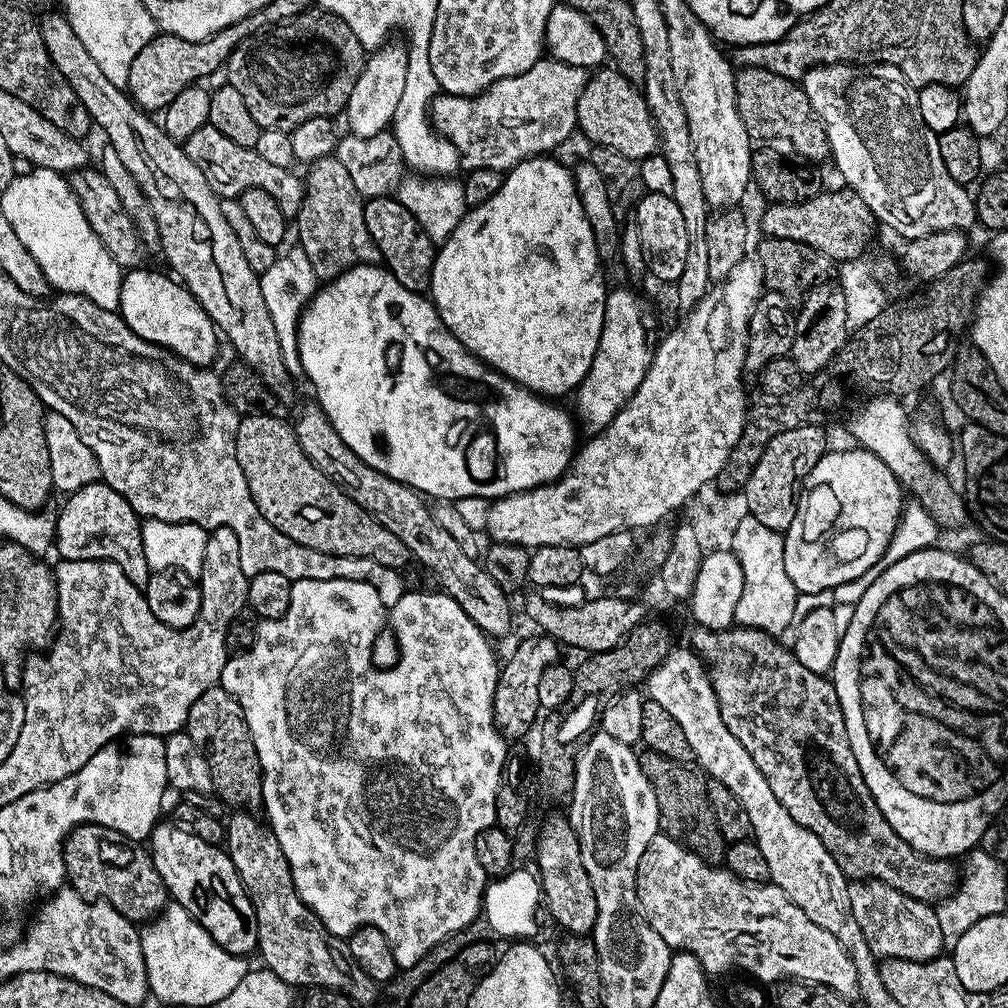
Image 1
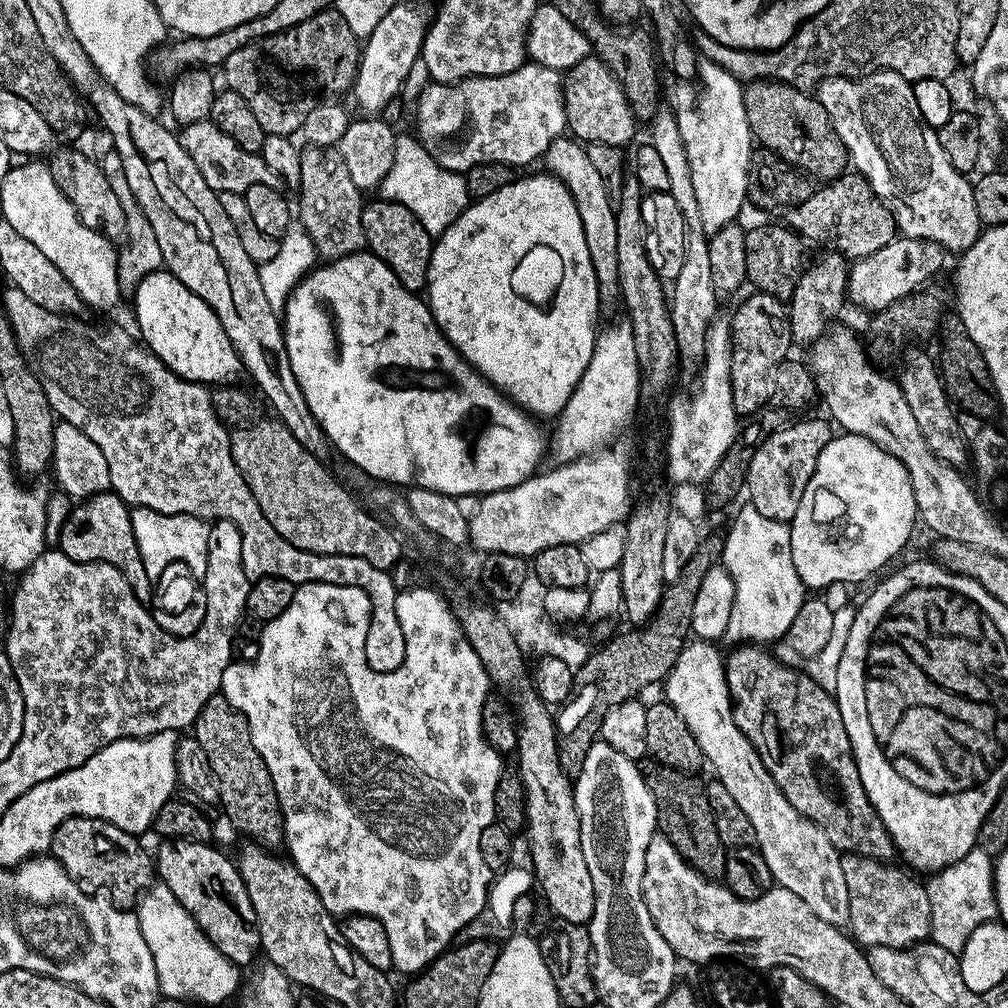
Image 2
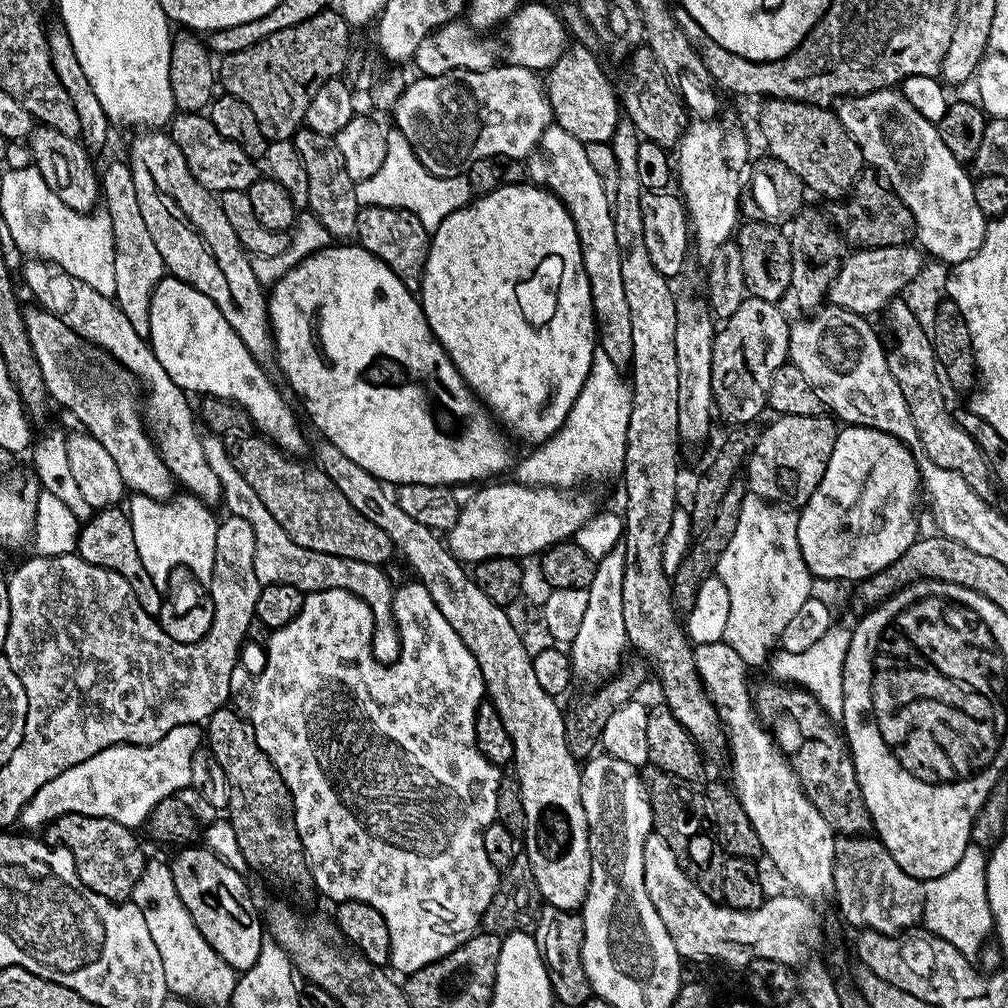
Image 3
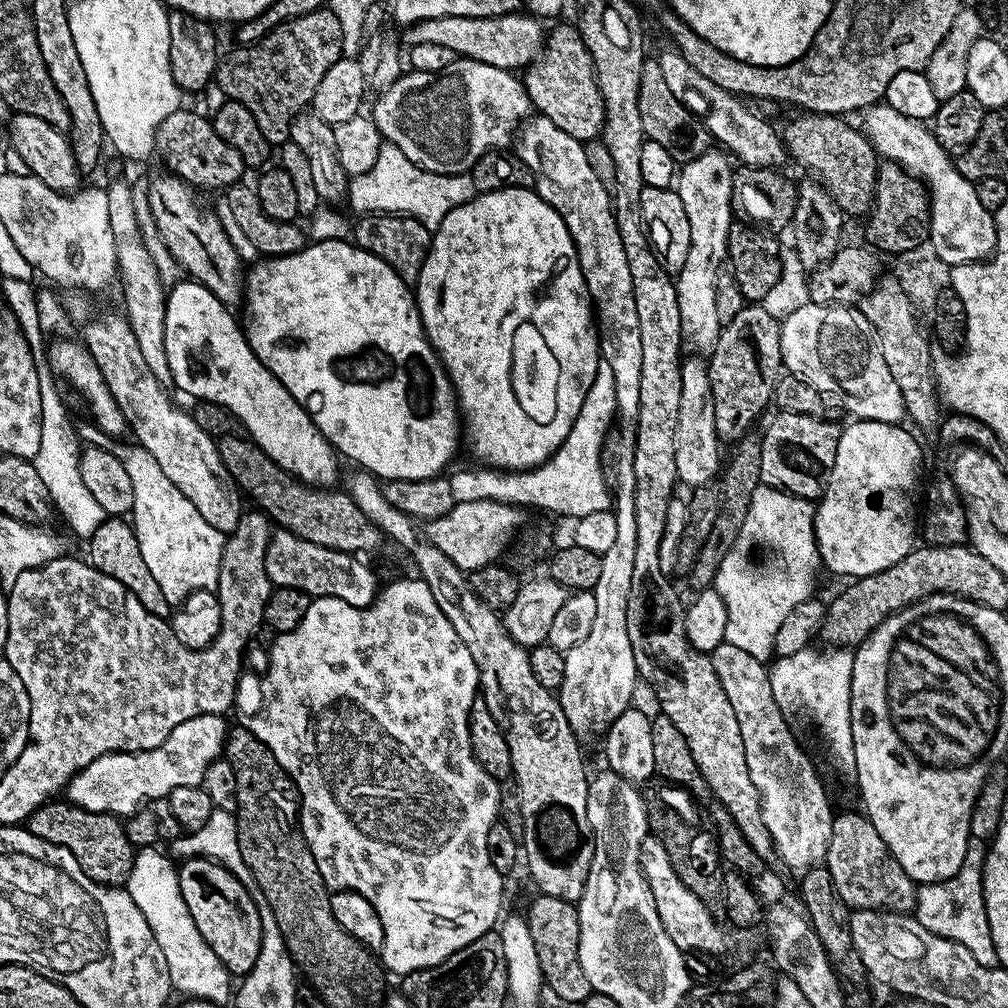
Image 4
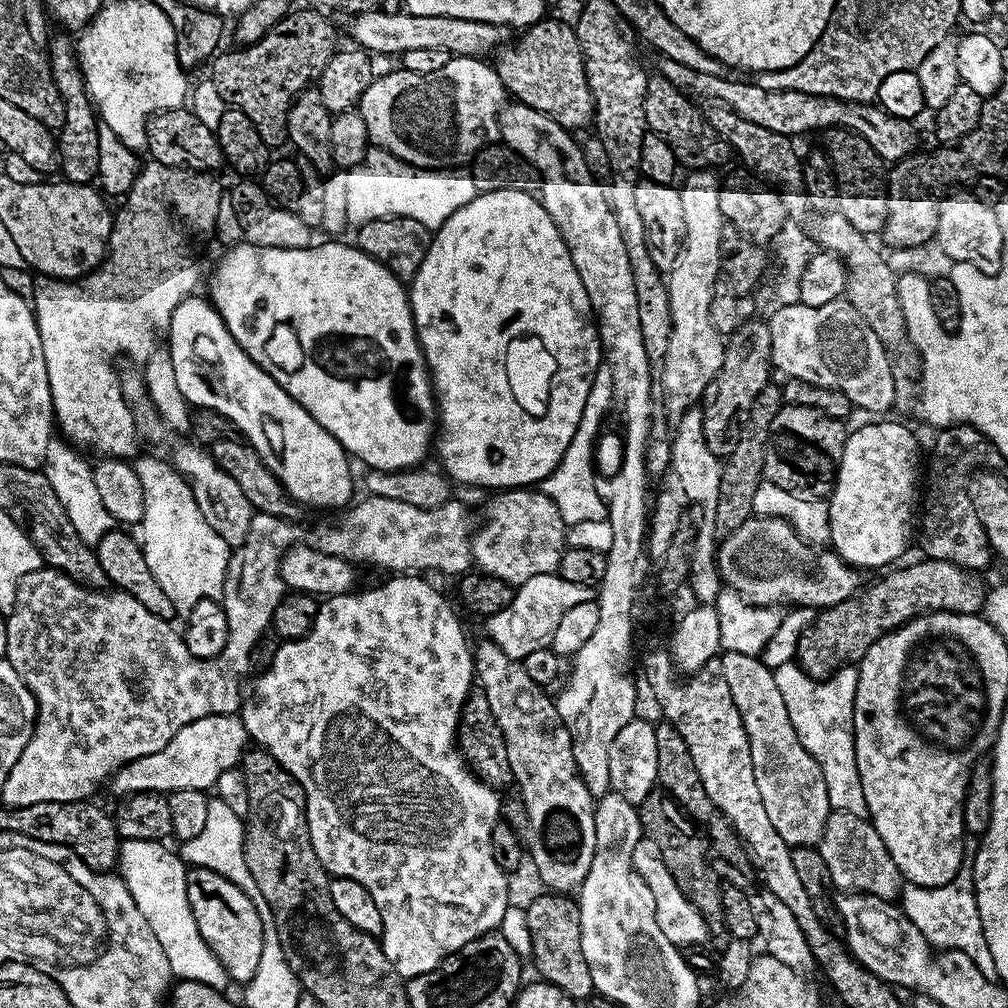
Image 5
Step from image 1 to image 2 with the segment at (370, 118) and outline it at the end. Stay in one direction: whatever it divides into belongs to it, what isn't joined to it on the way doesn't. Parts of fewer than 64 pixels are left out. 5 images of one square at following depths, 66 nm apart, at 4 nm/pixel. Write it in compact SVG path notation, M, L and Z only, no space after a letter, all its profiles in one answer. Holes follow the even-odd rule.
M397 2L374 26L362 48L360 68L356 72L354 93L356 104L364 114L380 114L384 107L405 87L412 67L420 60L420 47L424 45L424 33L430 20L420 8L412 4Z

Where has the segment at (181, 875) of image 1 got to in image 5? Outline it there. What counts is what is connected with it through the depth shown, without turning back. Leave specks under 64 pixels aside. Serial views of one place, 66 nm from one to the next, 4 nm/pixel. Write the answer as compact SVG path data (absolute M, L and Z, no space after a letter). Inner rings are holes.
M189 867L187 874L186 898L190 898L190 910L202 938L218 962L222 962L229 981L248 985L257 973L263 952L263 922L254 902L241 888L234 886L234 882L214 870Z

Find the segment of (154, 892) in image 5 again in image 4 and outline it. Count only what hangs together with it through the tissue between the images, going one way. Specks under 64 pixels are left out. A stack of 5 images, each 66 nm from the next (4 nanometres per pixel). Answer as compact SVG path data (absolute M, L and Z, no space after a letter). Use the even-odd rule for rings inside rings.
M159 847L141 848L136 852L136 857L132 863L132 869L128 875L126 890L130 898L134 898L134 906L142 910L146 922L150 922L150 930L154 930L154 938L158 946L162 946L162 955L166 957L166 966L170 966L170 982L177 993L181 992L181 997L193 1000L208 1000L214 1006L220 1006L233 999L234 980L228 968L210 950L206 938L198 934L198 926L194 926L194 918L190 918L190 910L186 910L186 902L182 902L182 890L180 889L180 873L171 855L160 853Z

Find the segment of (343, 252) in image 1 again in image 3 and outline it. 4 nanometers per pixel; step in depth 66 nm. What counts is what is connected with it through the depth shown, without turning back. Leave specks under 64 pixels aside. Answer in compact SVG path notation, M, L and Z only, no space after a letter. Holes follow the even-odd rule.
M304 126L297 131L294 143L298 154L302 154L302 162L306 162L306 179L310 182L307 211L316 216L332 238L355 237L356 216L362 206L356 201L356 184L350 174L346 174L335 139L329 133L315 132Z

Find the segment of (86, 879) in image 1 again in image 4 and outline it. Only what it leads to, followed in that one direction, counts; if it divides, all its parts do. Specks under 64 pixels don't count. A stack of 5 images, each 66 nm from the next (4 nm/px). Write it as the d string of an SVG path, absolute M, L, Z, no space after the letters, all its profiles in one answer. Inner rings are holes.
M49 802L34 809L26 821L28 831L46 842L70 850L70 854L78 858L84 873L94 882L105 886L127 885L136 852L124 832L123 823L106 812L87 812L71 802L56 803Z

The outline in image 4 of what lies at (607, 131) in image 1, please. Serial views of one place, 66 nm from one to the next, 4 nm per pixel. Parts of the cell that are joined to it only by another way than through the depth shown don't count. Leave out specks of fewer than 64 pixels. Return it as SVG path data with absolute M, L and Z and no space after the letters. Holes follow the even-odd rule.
M560 24L547 33L544 47L539 56L528 65L523 73L524 89L532 100L533 107L539 115L550 118L558 130L566 130L570 138L587 142L597 139L604 130L604 98L596 81L596 67L592 65L590 54L580 37L579 27Z

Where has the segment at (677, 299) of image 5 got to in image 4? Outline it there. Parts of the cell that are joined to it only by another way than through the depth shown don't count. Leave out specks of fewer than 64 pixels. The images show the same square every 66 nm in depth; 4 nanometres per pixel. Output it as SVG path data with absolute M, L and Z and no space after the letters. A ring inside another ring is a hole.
M709 150L685 163L679 169L678 179L674 184L674 191L682 198L682 206L686 206L686 218L690 218L690 254L686 254L686 262L680 272L675 273L676 293L678 294L678 314L682 314L682 334L683 343L688 344L700 354L711 353L715 348L720 329L722 327L718 318L714 294L716 293L716 283L720 273L726 264L728 255L728 235L730 226L734 222L734 205L732 202L732 178L734 175L733 161L729 159L723 151Z

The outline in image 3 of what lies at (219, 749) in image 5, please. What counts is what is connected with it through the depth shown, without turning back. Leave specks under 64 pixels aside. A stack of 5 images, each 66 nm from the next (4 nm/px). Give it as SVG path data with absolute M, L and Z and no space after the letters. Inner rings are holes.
M183 724L174 726L170 734L166 734L161 740L153 744L119 744L110 746L90 758L86 762L78 762L78 766L70 766L70 770L62 770L58 778L50 778L34 798L30 798L28 805L20 811L18 821L21 829L37 828L43 830L59 816L74 814L86 814L87 816L105 816L122 826L136 830L147 821L148 816L168 796L179 794L182 789L189 787L192 783L192 762L194 754L199 753L202 748L202 732L195 724Z

